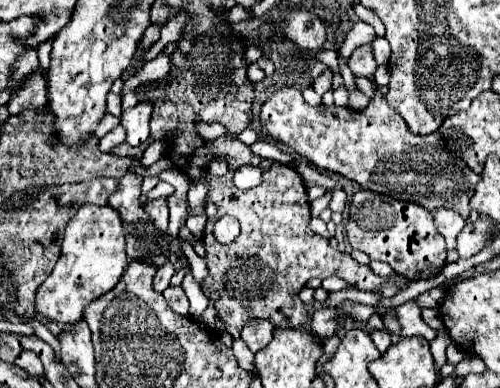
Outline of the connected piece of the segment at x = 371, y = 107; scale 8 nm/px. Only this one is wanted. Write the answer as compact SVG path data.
M282 86L274 90L266 102L260 108L260 130L266 138L280 142L282 146L294 150L300 158L308 158L318 168L326 168L332 172L338 172L360 186L388 194L398 200L416 202L424 206L426 210L434 208L452 208L462 218L468 218L468 200L470 192L474 192L474 184L478 184L478 174L474 174L462 160L458 160L452 152L446 150L438 134L428 136L414 136L408 132L406 122L390 108L384 100L384 96L378 92L364 110L350 110L350 108L338 108L338 106L310 106L304 102L300 90L296 86Z

